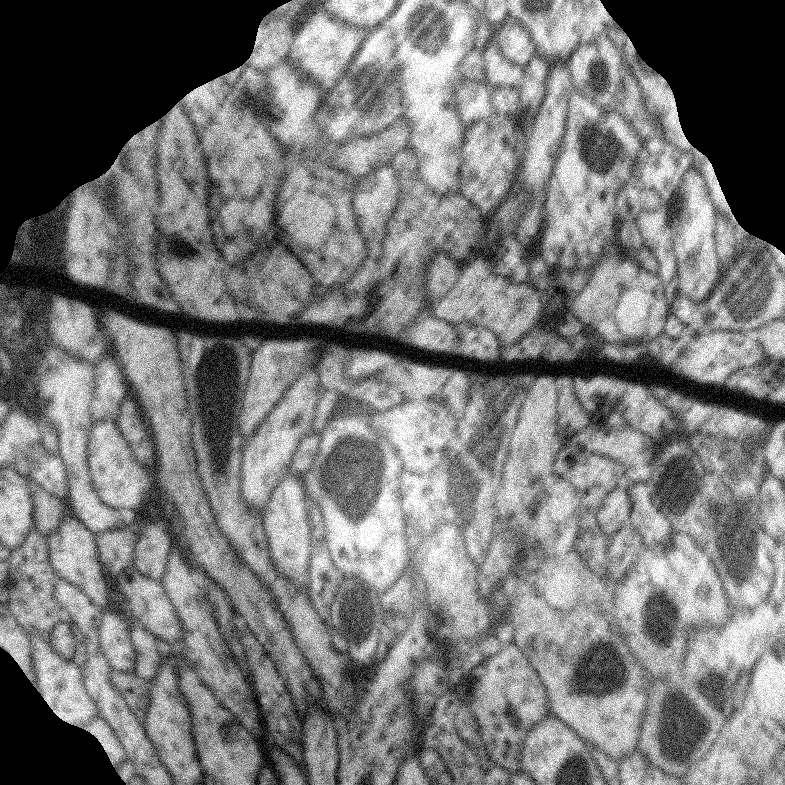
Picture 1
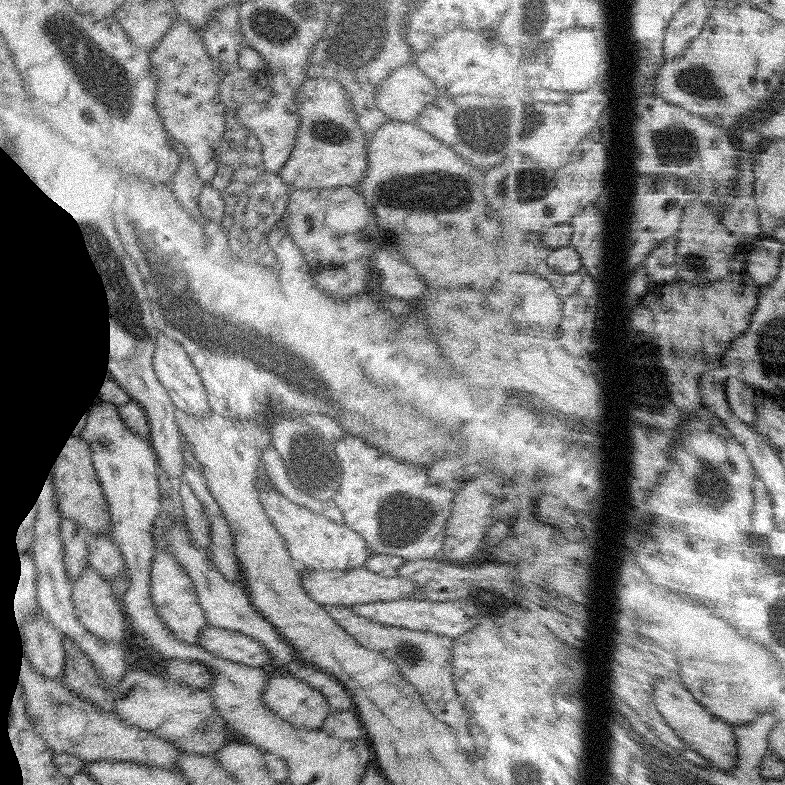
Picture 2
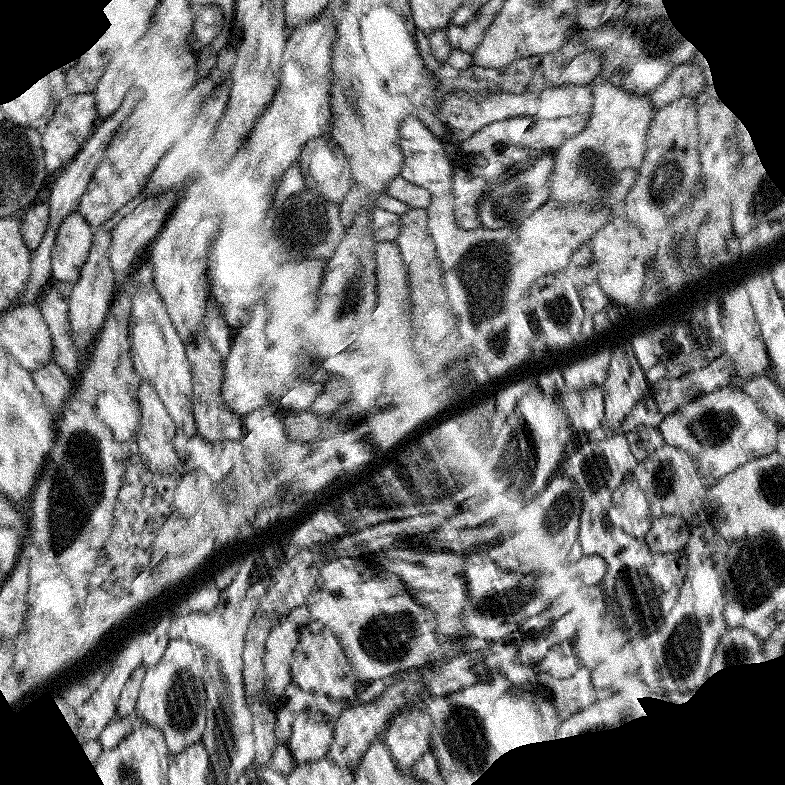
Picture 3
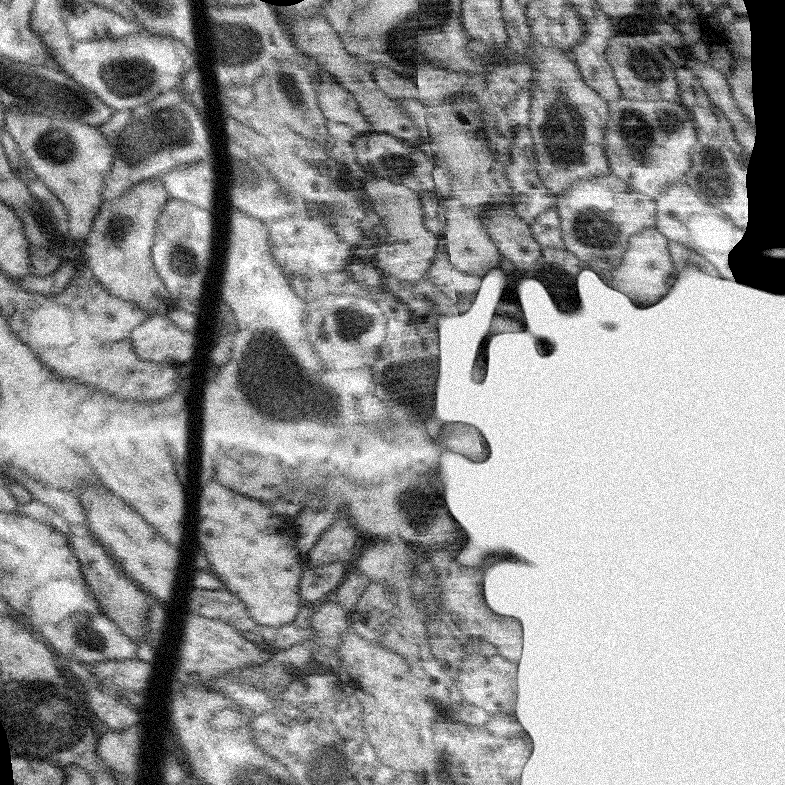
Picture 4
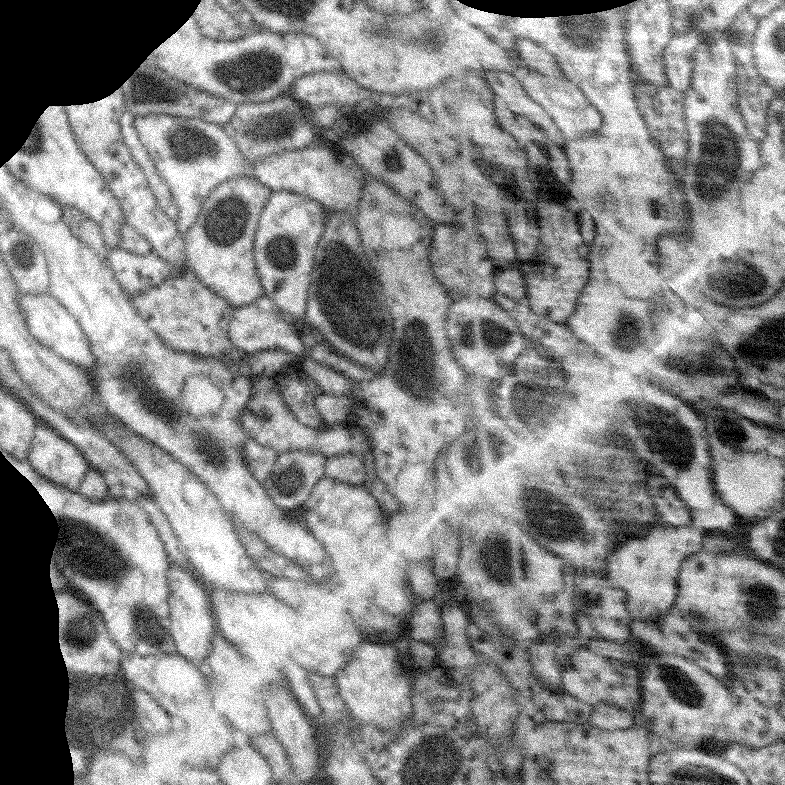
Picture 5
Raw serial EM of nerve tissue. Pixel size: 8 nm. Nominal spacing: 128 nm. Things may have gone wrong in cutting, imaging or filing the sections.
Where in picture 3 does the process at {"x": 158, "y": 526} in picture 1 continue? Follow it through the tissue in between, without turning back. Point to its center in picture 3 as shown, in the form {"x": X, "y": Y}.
{"x": 73, "y": 237}

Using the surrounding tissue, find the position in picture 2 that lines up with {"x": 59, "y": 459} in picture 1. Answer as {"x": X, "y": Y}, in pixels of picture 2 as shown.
{"x": 275, "y": 751}

